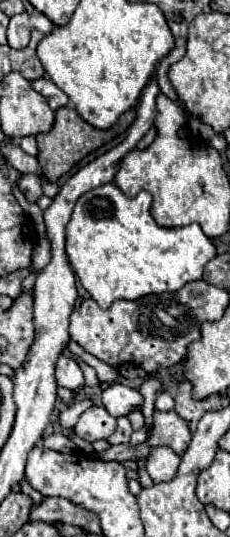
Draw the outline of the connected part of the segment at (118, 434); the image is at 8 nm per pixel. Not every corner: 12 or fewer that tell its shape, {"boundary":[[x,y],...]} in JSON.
{"boundary":[[127,416],[117,418],[109,444],[127,444],[133,428]]}

